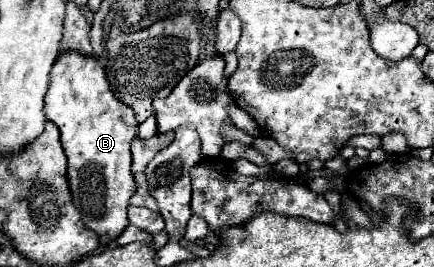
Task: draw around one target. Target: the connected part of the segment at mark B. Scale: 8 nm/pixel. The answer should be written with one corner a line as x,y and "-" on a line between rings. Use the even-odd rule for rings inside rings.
63,53
55,61
49,77
49,89
45,95
45,117
61,133
61,145
67,155
67,181
75,207
81,213
81,219
87,229
95,231
101,239
101,247
113,243
129,225
127,207
129,199
135,193
135,181
131,173
131,141
137,135
137,121
131,107
123,105
111,93
107,83
105,69
95,57
83,57
77,53

